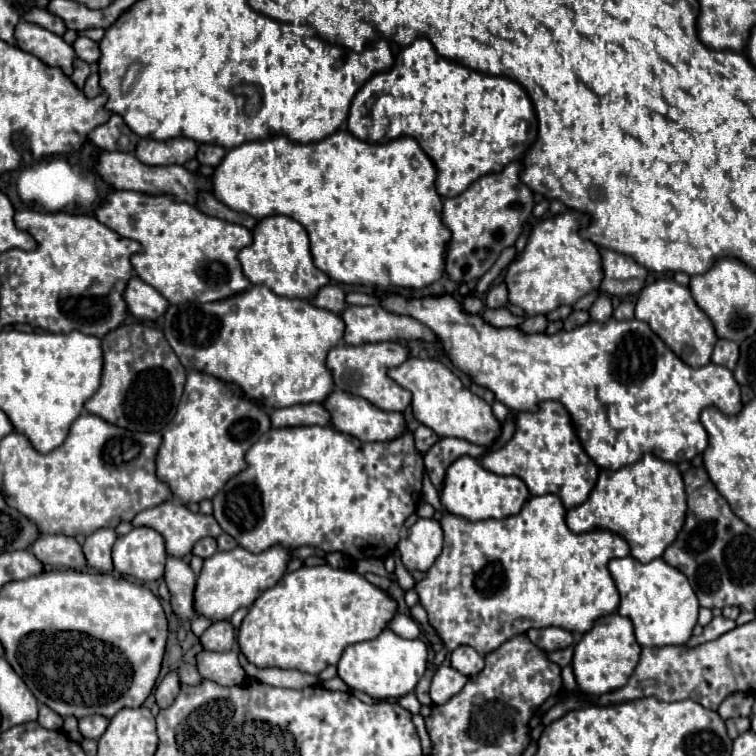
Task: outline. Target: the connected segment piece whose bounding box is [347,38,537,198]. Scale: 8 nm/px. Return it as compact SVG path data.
M417 38L397 54L395 64L389 70L375 74L361 86L351 102L347 128L355 138L369 144L389 142L401 136L415 138L437 168L437 192L443 198L453 198L467 190L467 186L477 178L499 174L509 162L519 160L529 148L529 142L535 140L537 118L531 98L523 86L503 76L467 70L467 66L441 58L427 38Z

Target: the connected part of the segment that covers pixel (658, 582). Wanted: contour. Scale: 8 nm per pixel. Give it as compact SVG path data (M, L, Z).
M631 556L613 558L609 572L621 594L617 612L633 622L635 638L641 646L679 646L691 638L691 630L697 624L699 602L683 572L669 566L663 558L641 564Z

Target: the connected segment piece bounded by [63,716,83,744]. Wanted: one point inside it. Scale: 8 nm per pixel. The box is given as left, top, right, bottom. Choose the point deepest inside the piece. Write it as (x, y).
(71, 730)

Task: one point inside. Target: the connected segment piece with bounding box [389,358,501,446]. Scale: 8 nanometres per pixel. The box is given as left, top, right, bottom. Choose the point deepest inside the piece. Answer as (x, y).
(440, 401)

